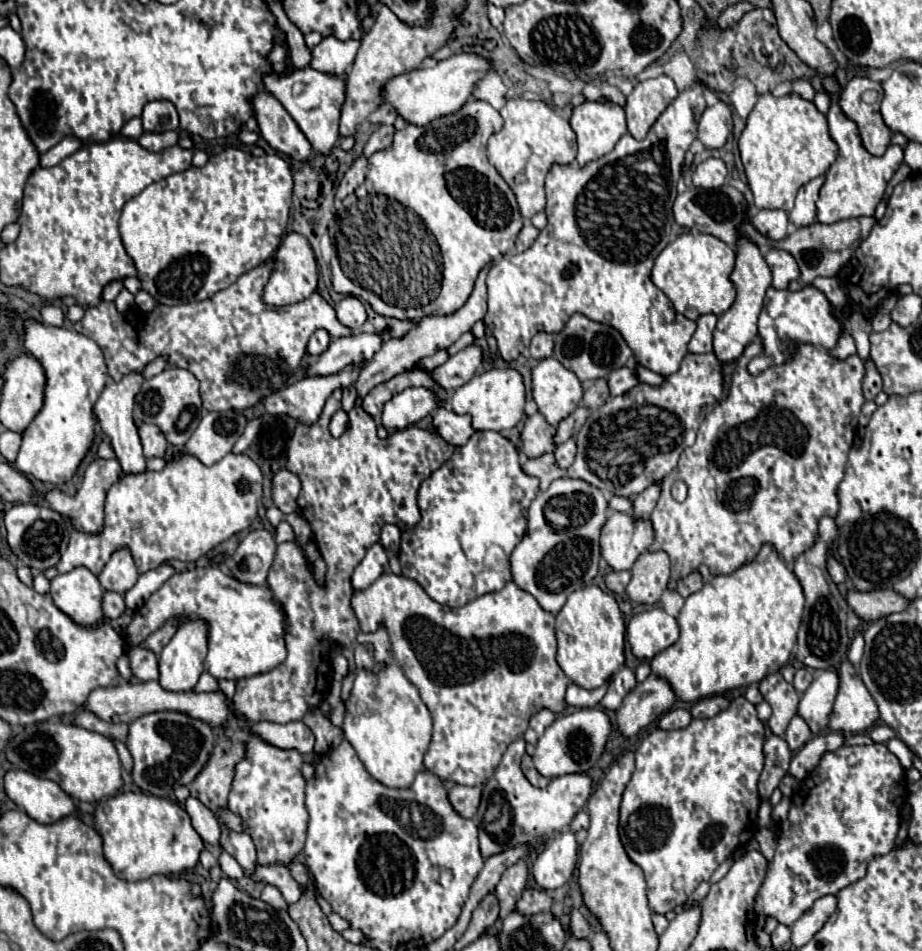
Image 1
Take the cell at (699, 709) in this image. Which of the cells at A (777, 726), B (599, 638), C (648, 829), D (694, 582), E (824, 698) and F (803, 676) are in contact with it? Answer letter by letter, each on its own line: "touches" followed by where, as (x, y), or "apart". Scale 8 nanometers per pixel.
A: apart
B: apart
C: touches (712, 716)
D: apart
E: apart
F: apart

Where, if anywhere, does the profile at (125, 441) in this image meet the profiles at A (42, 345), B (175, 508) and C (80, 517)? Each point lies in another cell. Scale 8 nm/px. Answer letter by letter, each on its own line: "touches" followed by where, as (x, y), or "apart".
A: touches (95, 403)
B: touches (134, 472)
C: touches (120, 465)

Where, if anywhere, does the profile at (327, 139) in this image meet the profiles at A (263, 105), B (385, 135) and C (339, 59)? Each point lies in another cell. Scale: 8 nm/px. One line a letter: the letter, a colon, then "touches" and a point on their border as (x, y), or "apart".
A: touches (291, 118)
B: apart
C: touches (325, 72)

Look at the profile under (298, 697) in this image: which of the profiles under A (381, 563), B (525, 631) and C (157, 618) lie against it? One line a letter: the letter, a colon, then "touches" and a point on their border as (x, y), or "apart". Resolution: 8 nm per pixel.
A: touches (357, 565)
B: touches (354, 612)
C: touches (284, 637)

